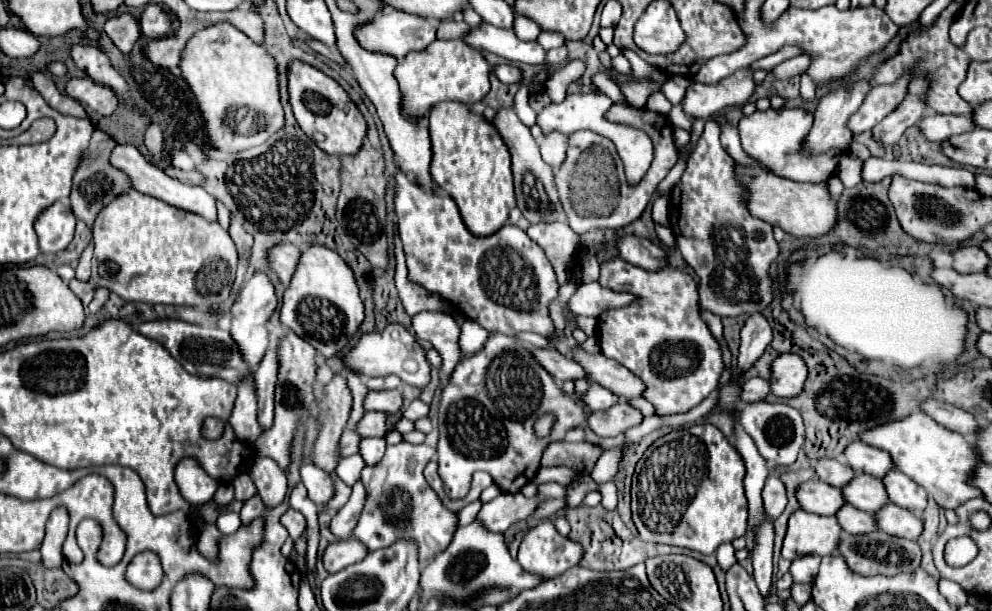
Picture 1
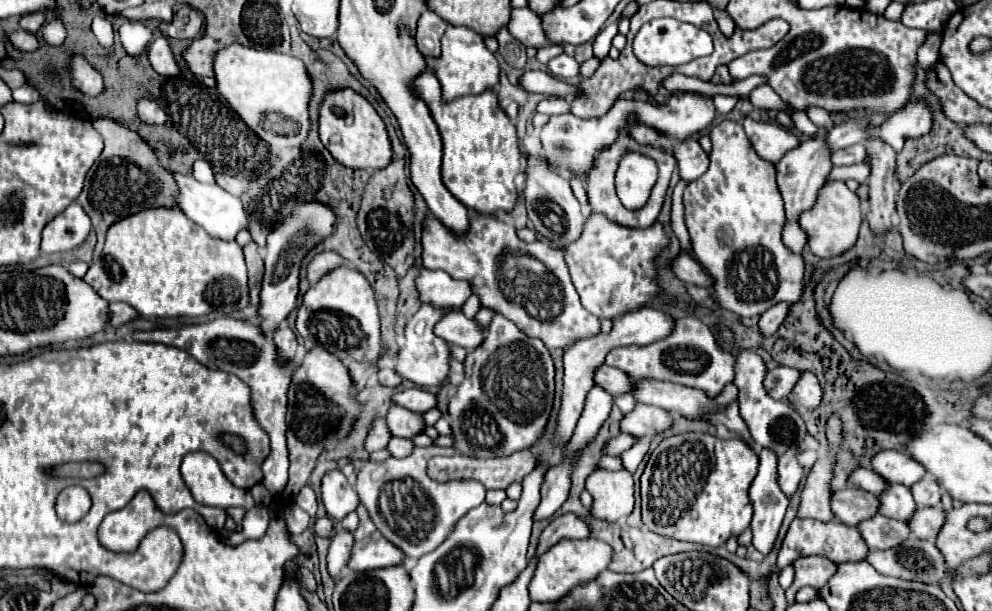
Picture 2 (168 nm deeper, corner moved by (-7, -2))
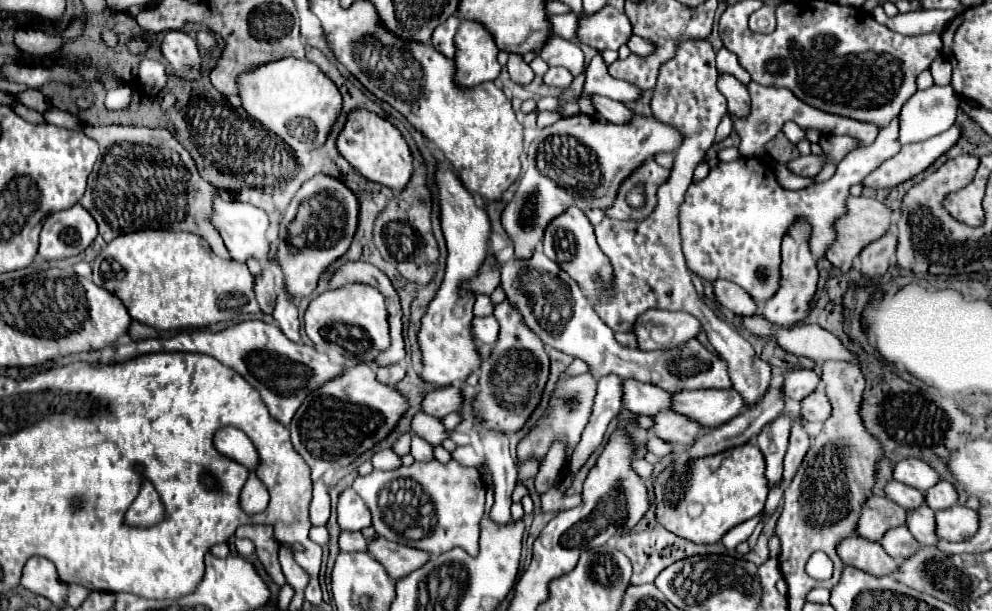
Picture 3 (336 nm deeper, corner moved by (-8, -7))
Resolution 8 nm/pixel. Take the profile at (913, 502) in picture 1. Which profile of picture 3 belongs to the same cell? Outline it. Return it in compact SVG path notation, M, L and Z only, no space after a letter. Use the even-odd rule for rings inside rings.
M939 481L935 487L931 487L925 493L925 503L933 509L933 511L941 511L941 509L949 509L951 505L955 505L959 499L953 483L949 481Z

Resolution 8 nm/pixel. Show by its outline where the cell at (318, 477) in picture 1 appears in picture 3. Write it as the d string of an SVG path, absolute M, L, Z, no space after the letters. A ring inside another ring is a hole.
M353 489L341 493L337 505L337 521L343 531L361 531L371 525L371 511Z

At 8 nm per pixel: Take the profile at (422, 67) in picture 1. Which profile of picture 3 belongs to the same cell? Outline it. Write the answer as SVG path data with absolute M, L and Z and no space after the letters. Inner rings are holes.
M463 21L455 35L455 81L463 87L475 87L499 77L501 65L497 63L497 45L493 35L479 21Z

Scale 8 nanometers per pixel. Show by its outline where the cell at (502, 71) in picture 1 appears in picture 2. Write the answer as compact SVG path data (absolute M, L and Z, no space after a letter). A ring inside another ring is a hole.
M540 70L522 72L518 82L528 92L542 92L542 94L552 94L552 96L560 96L560 98L574 98L578 94L576 86L570 86L570 84L550 76L548 72L540 72Z

